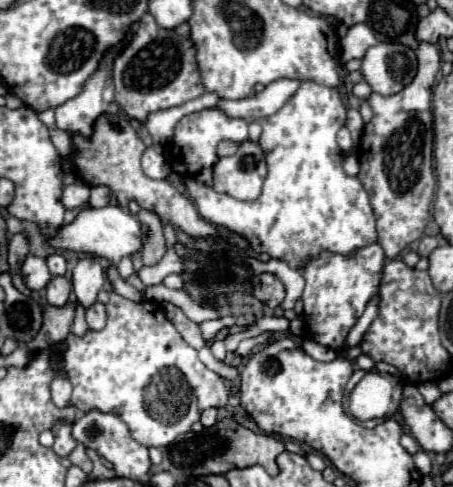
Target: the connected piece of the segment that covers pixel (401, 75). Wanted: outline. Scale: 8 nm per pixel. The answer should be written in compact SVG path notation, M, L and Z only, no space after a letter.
M379 43L363 57L363 77L379 95L395 95L407 87L417 73L417 55L399 43Z

